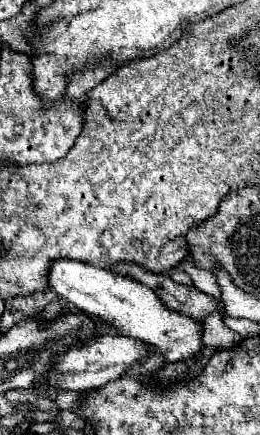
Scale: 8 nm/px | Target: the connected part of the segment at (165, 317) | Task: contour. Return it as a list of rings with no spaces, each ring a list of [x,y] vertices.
[[[58,258],[50,266],[48,286],[58,296],[74,304],[78,310],[102,318],[118,334],[132,336],[146,344],[152,344],[152,348],[160,350],[168,362],[186,362],[200,352],[200,338],[202,338],[200,324],[184,314],[170,312],[168,308],[162,306],[162,302],[154,296],[150,288],[130,278],[112,274],[92,264],[82,264],[80,260]]]

